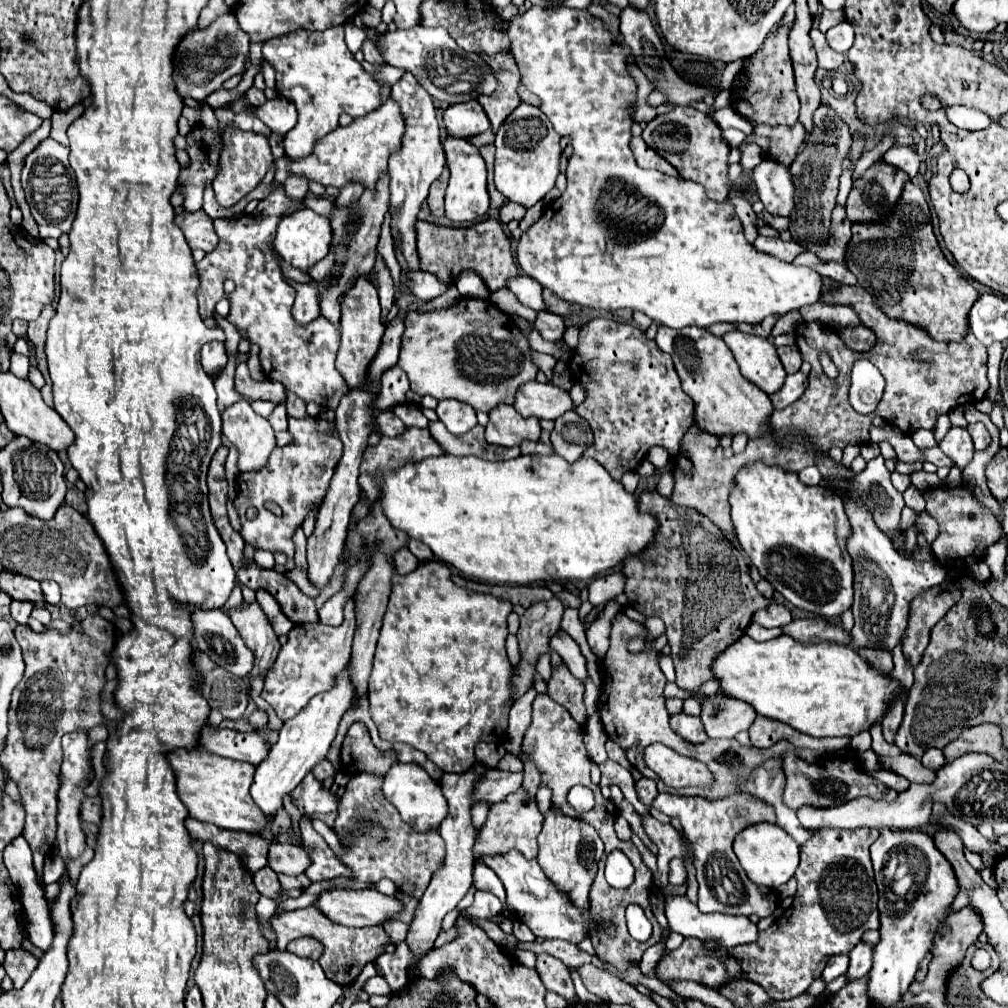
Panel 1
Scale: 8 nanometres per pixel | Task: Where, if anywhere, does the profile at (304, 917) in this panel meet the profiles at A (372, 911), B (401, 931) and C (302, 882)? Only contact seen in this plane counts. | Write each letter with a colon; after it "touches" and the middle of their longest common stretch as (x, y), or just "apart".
A: touches (343, 924)
B: touches (387, 934)
C: apart

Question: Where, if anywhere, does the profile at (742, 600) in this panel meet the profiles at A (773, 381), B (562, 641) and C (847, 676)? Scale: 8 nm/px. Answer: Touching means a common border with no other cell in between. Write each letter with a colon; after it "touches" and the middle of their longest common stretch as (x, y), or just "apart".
A: apart
B: apart
C: touches (722, 652)

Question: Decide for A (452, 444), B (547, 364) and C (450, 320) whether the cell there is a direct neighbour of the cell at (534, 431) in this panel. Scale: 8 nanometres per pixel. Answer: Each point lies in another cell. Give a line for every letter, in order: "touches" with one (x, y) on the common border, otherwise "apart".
A: touches (496, 444)
B: apart
C: touches (499, 404)

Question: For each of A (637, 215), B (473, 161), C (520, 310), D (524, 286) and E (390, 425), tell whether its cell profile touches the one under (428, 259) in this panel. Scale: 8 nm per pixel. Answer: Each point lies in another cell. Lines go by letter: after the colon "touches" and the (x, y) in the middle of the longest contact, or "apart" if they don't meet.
A: touches (518, 267)
B: touches (470, 223)
C: touches (500, 289)
D: touches (511, 279)
E: apart

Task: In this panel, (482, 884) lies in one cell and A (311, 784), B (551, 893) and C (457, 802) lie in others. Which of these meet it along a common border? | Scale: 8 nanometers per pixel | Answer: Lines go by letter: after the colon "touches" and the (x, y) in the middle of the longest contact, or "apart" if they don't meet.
A: apart
B: touches (498, 878)
C: touches (472, 872)

